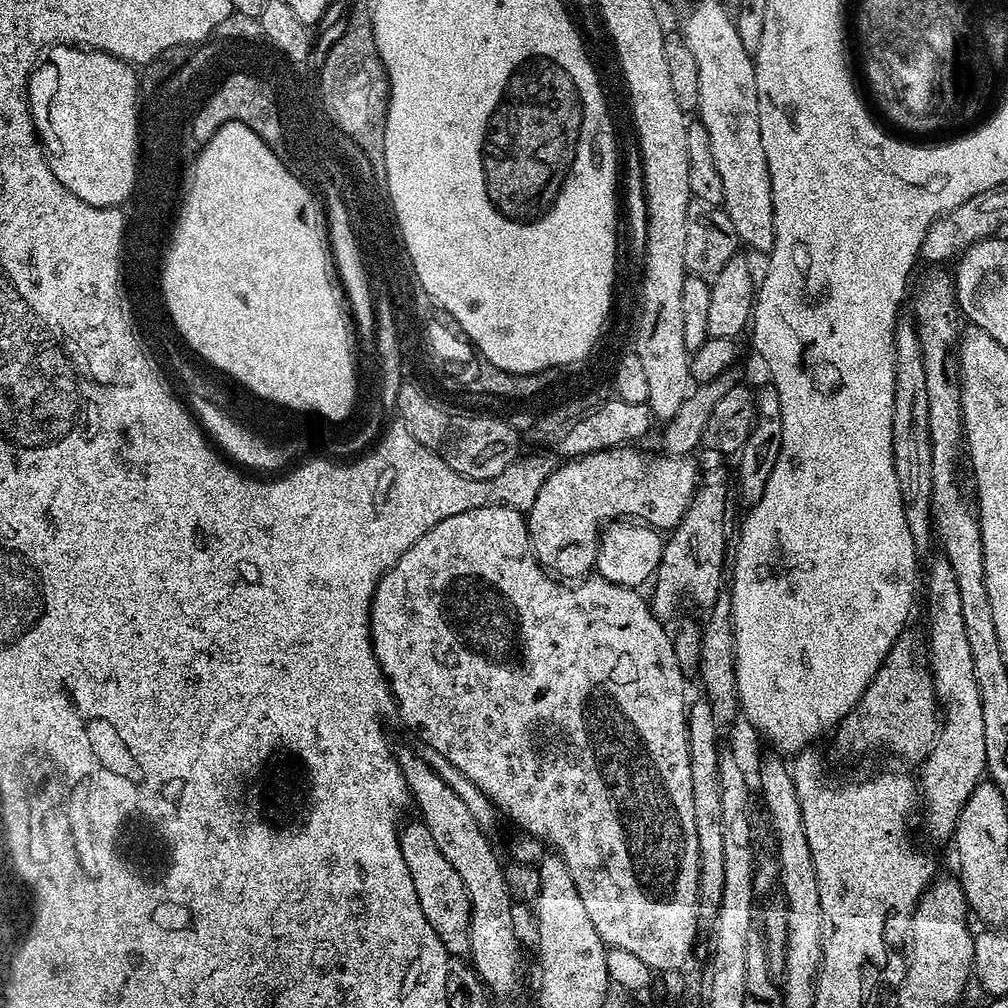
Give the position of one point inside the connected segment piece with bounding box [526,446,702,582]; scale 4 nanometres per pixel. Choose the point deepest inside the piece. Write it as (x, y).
(564, 524)

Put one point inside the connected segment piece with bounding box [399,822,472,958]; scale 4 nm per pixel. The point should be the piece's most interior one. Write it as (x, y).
(440, 892)

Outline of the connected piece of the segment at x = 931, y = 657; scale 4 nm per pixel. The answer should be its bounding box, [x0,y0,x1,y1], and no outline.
[918,554,986,840]

